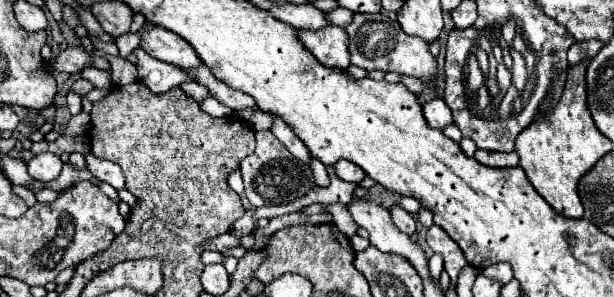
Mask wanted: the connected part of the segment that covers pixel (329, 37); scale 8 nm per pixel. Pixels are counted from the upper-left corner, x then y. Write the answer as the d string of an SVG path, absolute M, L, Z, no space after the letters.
M328 26L316 32L300 30L300 40L304 46L328 68L346 70L350 66L350 50L348 50L348 34L340 26Z

